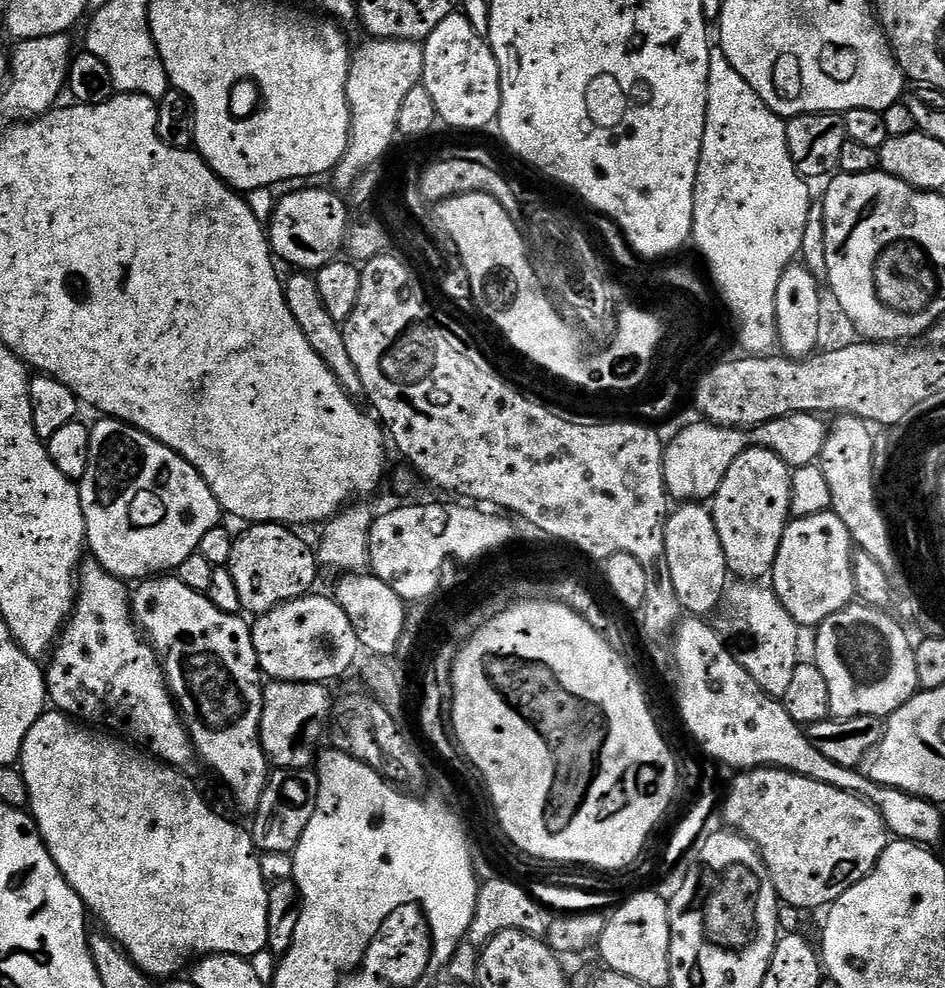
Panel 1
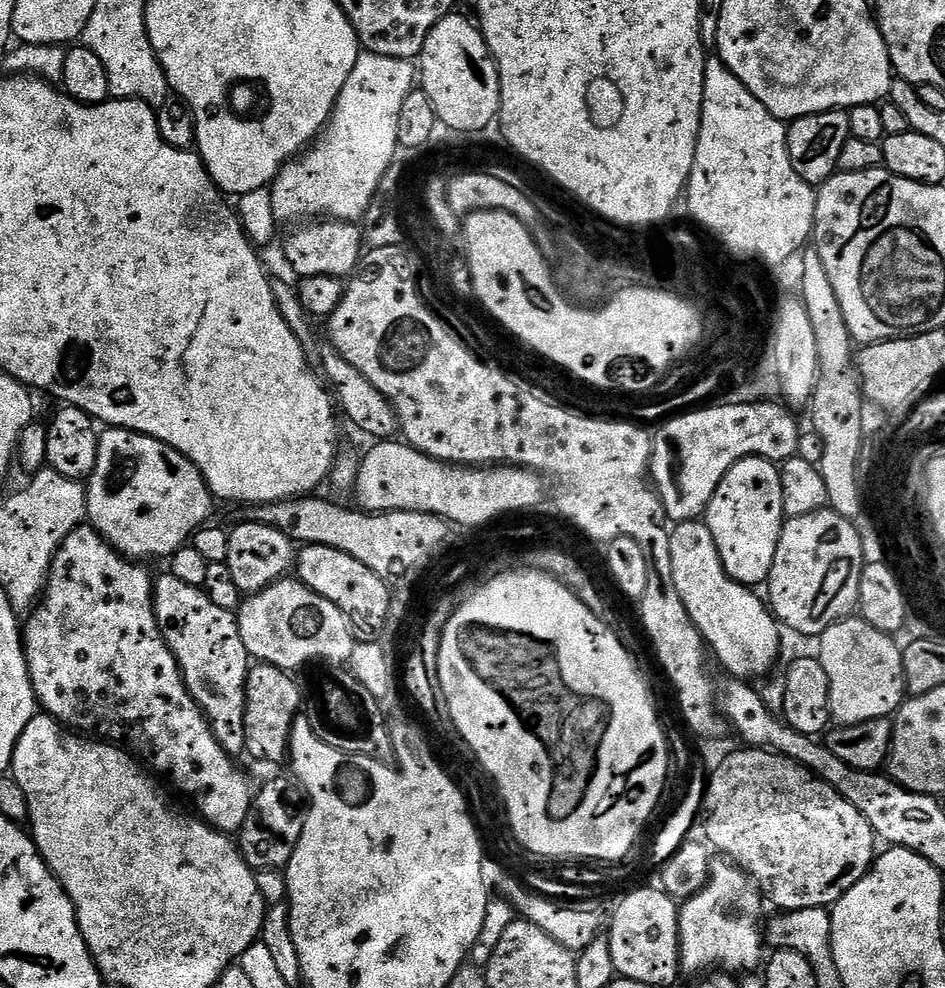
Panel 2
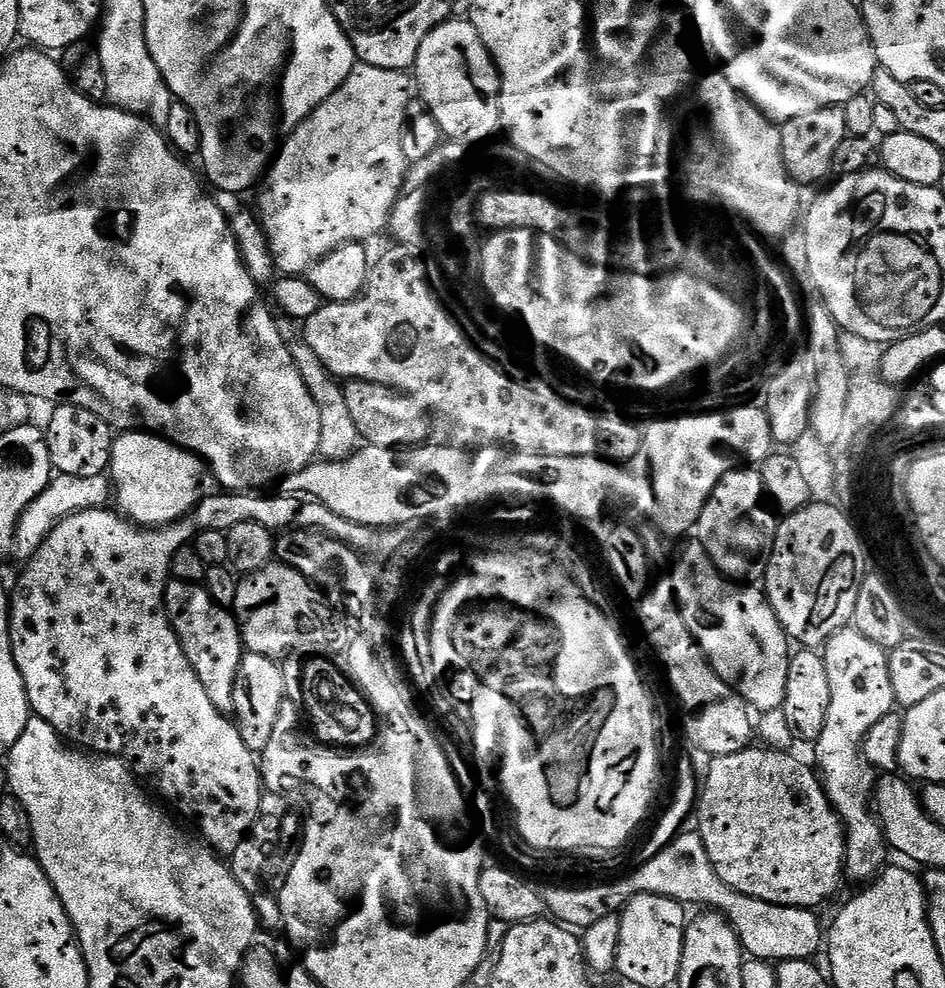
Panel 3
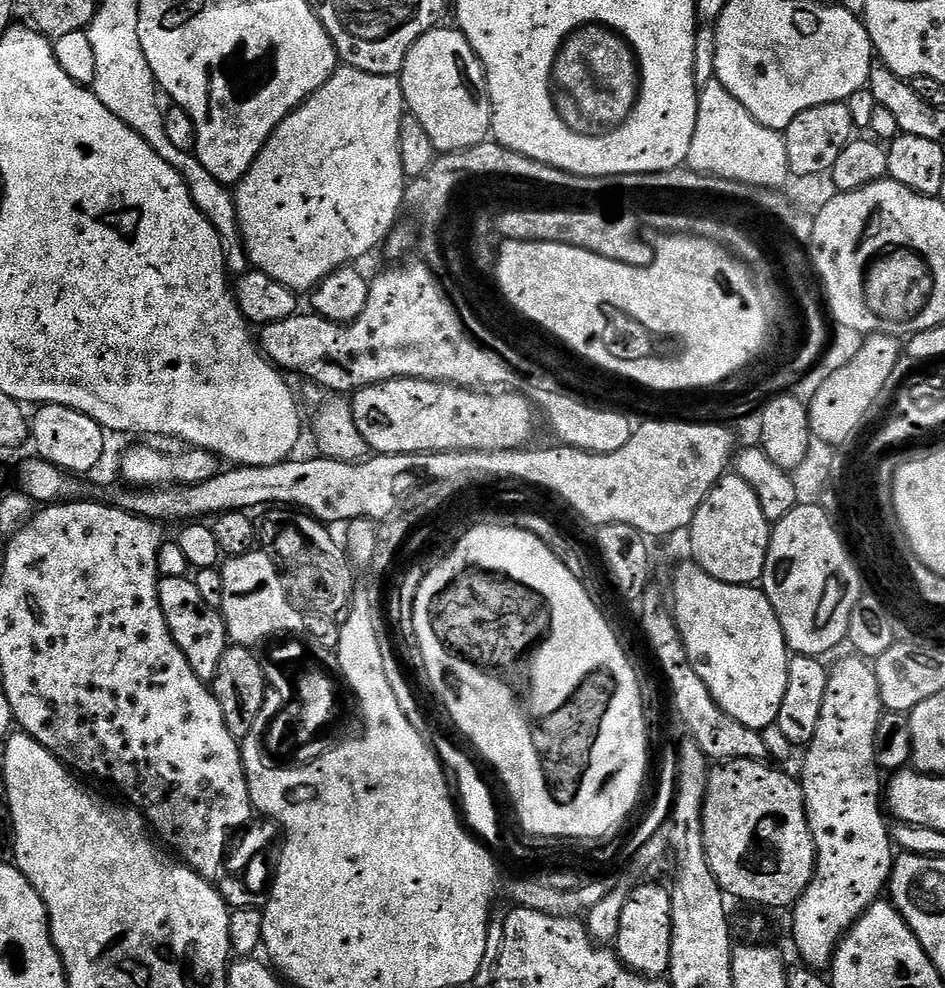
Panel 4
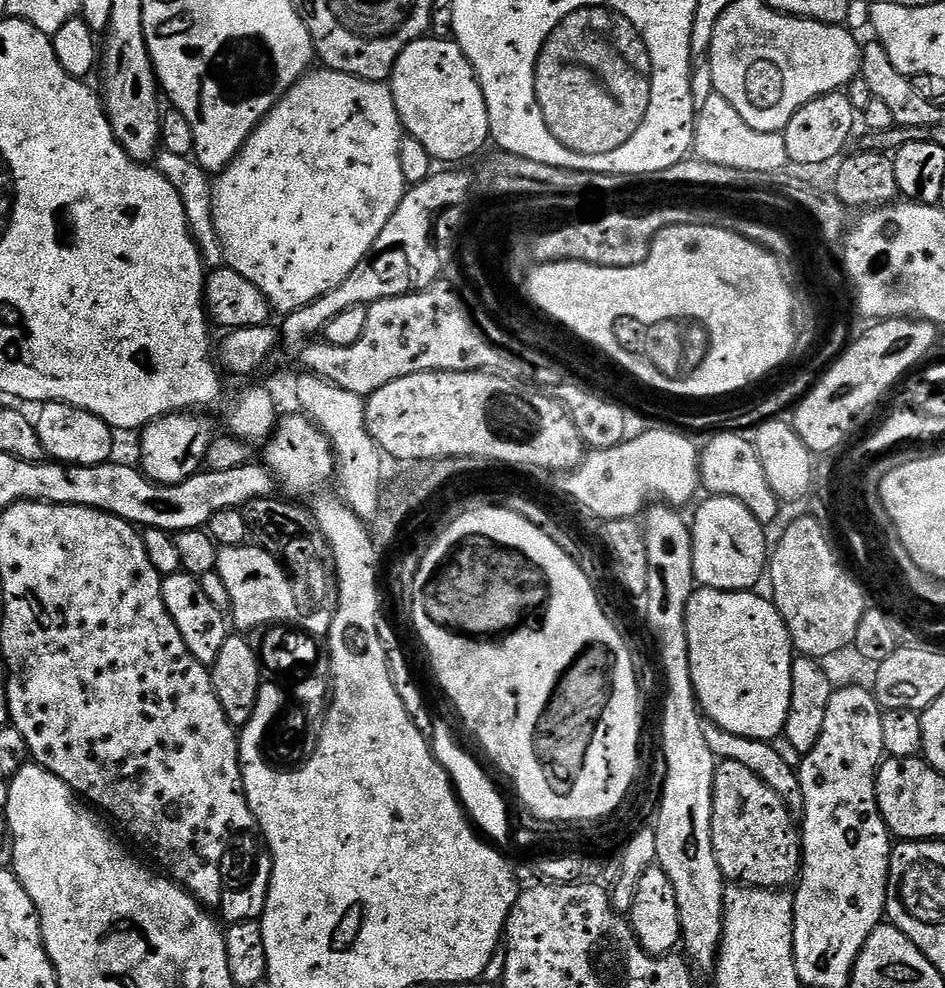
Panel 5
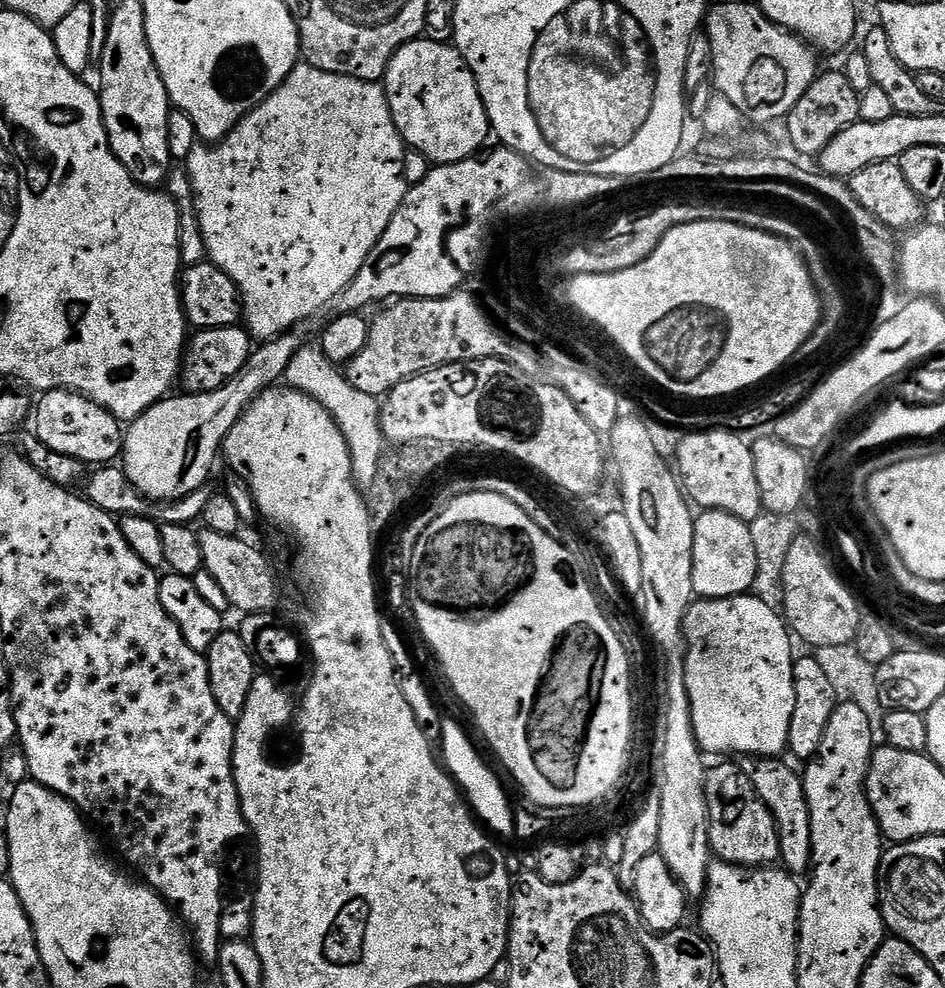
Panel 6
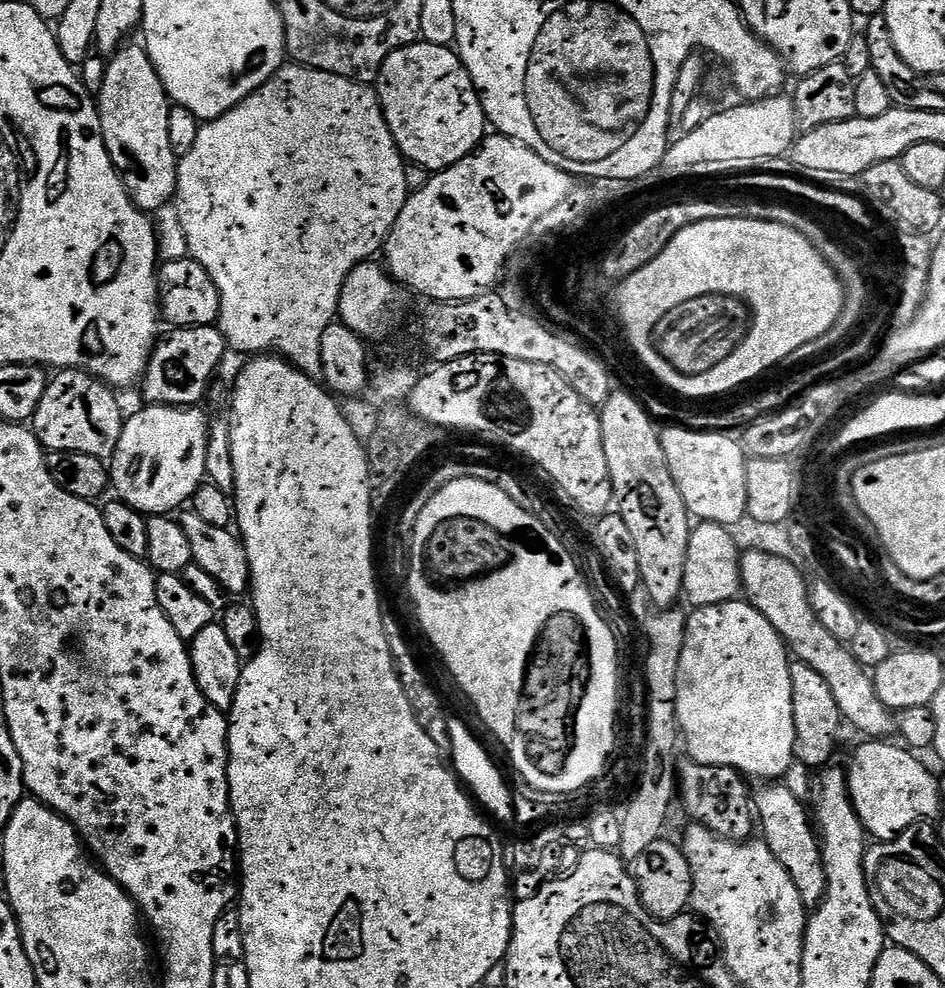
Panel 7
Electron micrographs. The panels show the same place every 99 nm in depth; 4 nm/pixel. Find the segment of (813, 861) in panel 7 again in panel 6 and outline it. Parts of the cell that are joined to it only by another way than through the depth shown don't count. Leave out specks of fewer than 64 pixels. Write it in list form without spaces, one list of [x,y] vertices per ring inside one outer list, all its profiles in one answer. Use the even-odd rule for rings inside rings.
[[[740,756],[738,766],[754,786],[758,798],[766,802],[776,829],[780,847],[779,863],[793,874],[807,873],[812,862],[812,827],[810,826],[810,806],[804,789],[804,778],[790,770],[787,759],[775,756]]]

